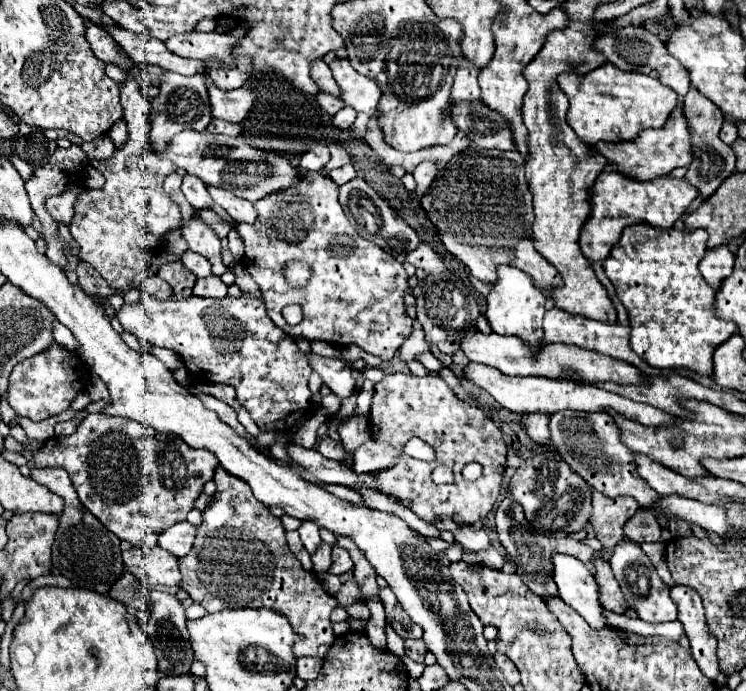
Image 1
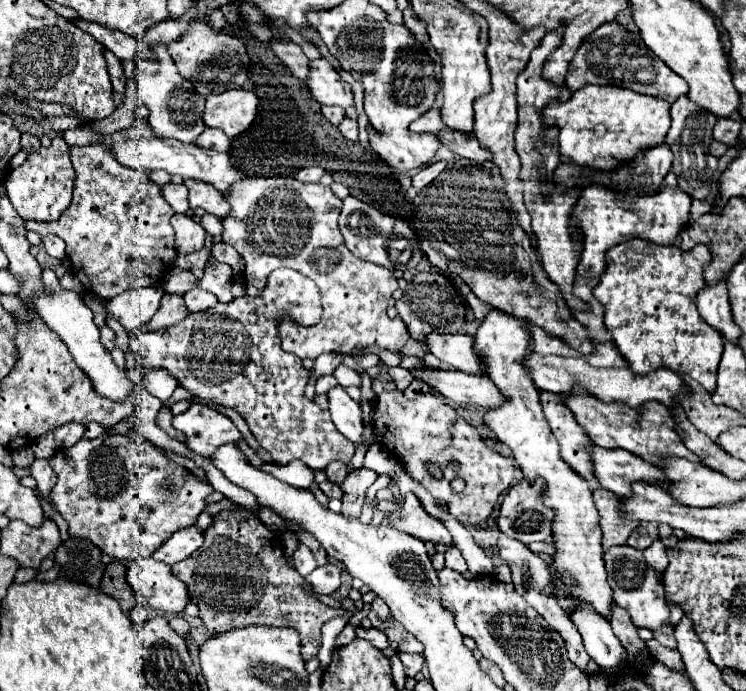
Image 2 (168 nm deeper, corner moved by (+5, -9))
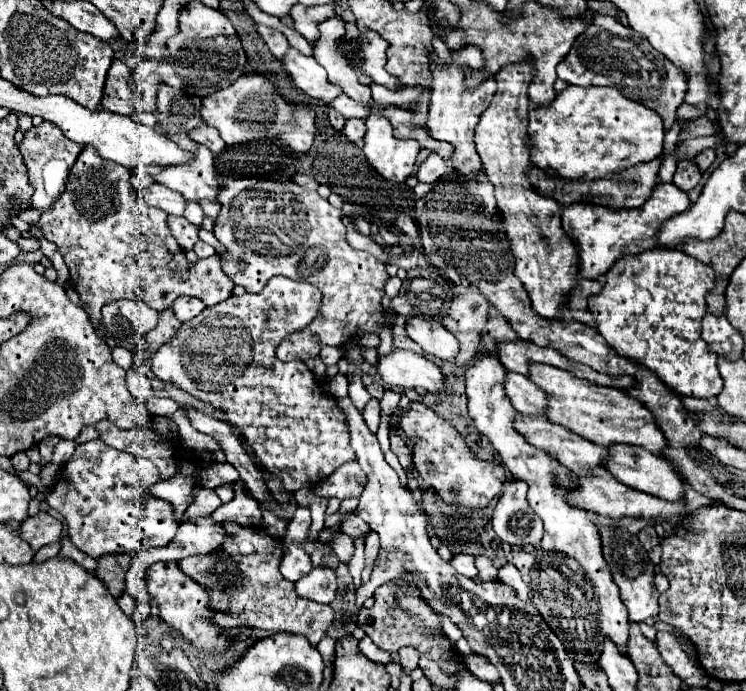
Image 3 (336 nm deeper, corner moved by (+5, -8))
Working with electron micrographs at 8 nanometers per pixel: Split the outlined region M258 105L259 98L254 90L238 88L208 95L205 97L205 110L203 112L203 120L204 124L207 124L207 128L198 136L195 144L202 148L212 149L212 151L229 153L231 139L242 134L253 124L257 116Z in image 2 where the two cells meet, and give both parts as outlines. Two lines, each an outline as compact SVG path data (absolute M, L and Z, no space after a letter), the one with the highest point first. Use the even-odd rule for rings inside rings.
M238 88L208 95L205 97L204 124L224 131L233 139L253 124L258 105L259 98L254 90Z
M207 127L195 140L195 144L202 148L212 149L212 151L229 153L231 139L224 131Z

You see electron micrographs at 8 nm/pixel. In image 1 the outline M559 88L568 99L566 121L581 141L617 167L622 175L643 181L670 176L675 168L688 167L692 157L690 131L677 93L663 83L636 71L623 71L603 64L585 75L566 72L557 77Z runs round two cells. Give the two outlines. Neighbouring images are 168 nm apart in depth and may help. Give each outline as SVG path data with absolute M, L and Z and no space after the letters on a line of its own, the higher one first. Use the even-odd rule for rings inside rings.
M603 64L585 75L561 73L557 80L568 99L566 121L577 137L590 147L600 142L632 141L644 129L660 129L680 105L680 99L671 87L643 73L623 71L611 64Z
M681 104L676 107L665 126L660 129L644 129L632 141L596 143L591 147L591 153L603 155L609 164L617 167L617 171L632 179L650 181L656 177L670 176L675 168L688 167L693 160L690 131L683 107Z

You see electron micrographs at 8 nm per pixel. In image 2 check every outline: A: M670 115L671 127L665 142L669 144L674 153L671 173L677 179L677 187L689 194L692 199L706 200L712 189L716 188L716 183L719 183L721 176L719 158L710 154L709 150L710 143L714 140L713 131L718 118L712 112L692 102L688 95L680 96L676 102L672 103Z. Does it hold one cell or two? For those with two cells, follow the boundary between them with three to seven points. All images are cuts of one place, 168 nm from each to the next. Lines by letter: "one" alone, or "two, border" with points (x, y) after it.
A: one

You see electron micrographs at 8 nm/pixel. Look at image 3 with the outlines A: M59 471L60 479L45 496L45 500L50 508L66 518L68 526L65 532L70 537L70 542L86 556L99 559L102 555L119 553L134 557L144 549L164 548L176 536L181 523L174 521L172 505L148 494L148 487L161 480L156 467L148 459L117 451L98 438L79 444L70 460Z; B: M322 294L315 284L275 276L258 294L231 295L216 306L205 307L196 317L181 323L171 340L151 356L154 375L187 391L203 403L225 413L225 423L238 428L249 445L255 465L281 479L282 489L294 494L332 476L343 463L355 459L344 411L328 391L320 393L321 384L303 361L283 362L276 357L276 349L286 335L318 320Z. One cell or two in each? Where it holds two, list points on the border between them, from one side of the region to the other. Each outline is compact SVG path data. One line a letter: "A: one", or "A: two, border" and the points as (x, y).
A: one
B: one

